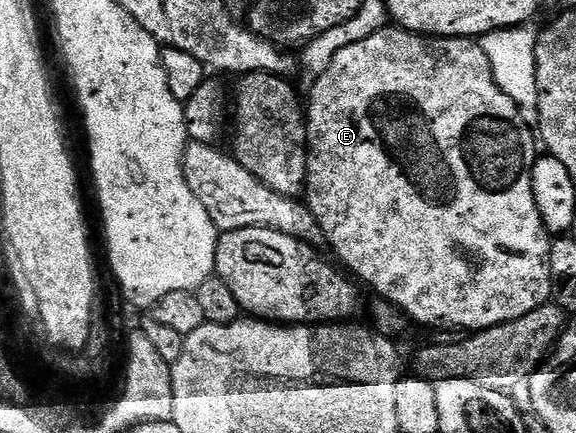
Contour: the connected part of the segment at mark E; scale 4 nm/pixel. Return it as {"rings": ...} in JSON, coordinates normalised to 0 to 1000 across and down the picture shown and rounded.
{"rings":[[[672,65],[653,74],[646,83],[639,83],[639,92],[623,92],[620,102],[604,102],[604,111],[583,120],[583,129],[576,136],[576,148],[569,148],[569,166],[563,166],[563,176],[556,176],[547,185],[543,199],[536,201],[535,217],[538,217],[538,236],[535,226],[535,242],[530,247],[533,351],[528,464],[531,473],[536,476],[538,487],[549,499],[549,508],[556,517],[569,568],[573,559],[575,573],[587,584],[587,596],[595,607],[590,603],[587,605],[592,607],[623,654],[637,651],[637,656],[656,677],[655,686],[658,691],[674,695],[684,707],[689,707],[710,741],[714,734],[715,741],[727,744],[733,753],[769,753],[774,762],[809,762],[802,767],[845,762],[851,753],[866,753],[882,739],[896,739],[903,730],[910,730],[917,721],[929,716],[934,707],[943,704],[943,700],[957,686],[955,564],[958,550],[948,529],[938,490],[931,480],[931,453],[924,453],[924,397],[927,395],[929,372],[938,356],[938,349],[927,339],[931,309],[929,303],[927,309],[920,303],[922,284],[906,266],[898,240],[872,210],[868,194],[861,194],[858,169],[854,166],[854,148],[847,148],[847,129],[840,129],[840,111],[837,109],[835,95],[821,88],[748,88],[745,79],[719,79],[714,69]]]}

